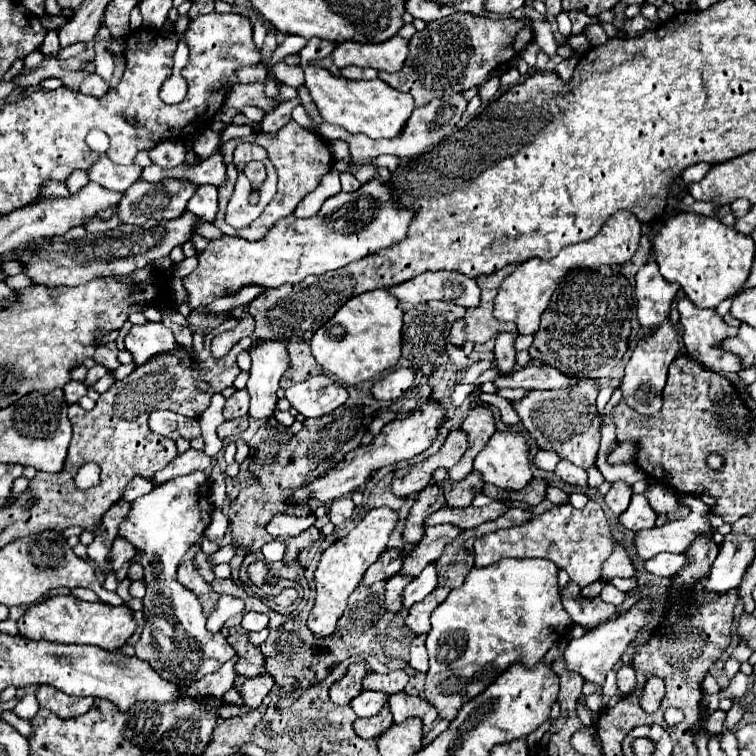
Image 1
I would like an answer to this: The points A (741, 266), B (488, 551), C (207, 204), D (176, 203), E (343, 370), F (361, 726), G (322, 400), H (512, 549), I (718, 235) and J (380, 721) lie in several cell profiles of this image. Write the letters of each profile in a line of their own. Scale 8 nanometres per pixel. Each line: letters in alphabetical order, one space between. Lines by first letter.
A I
B H
C
D
E
F J
G

